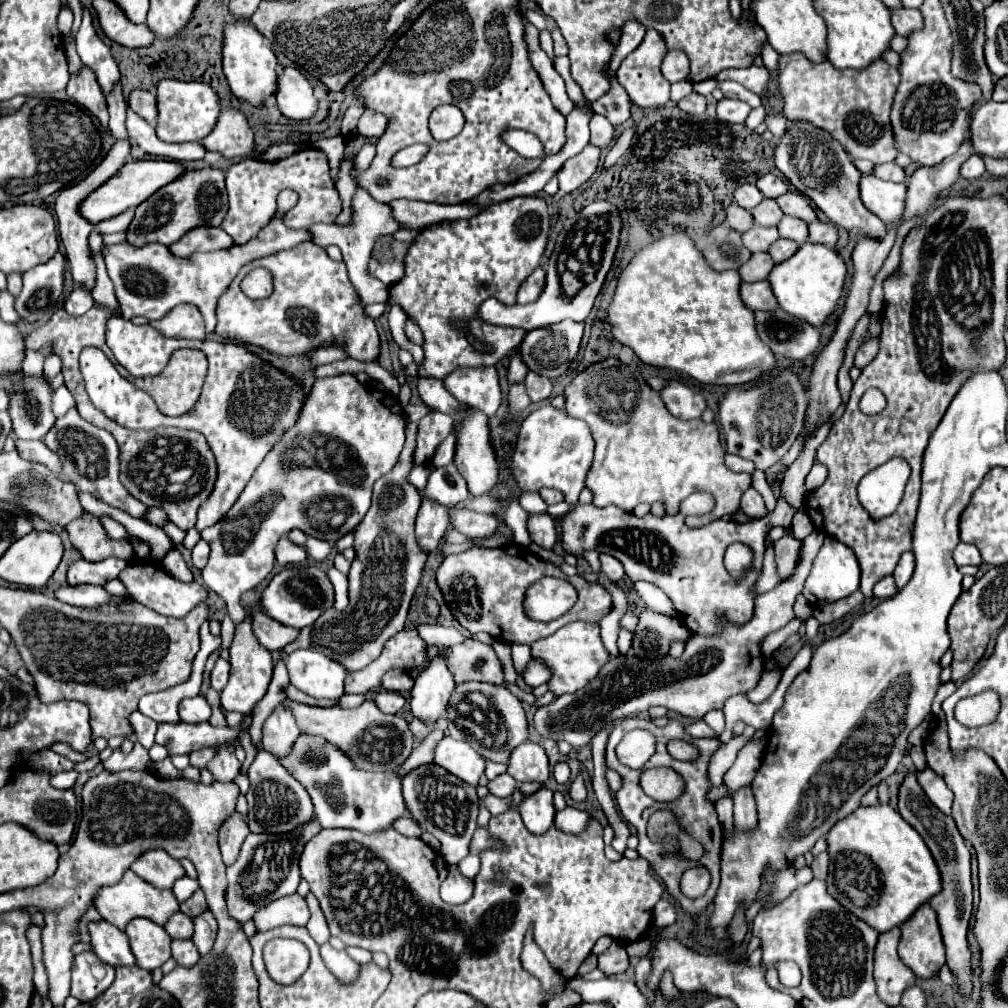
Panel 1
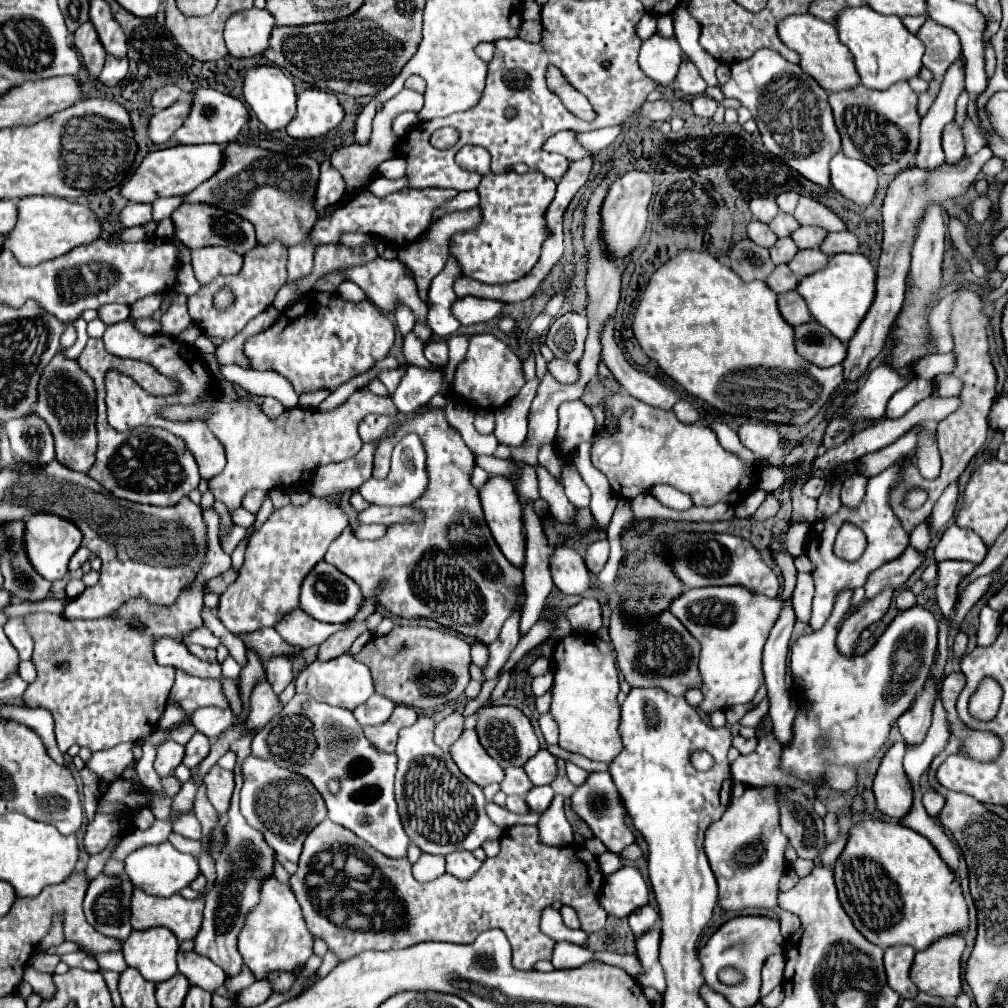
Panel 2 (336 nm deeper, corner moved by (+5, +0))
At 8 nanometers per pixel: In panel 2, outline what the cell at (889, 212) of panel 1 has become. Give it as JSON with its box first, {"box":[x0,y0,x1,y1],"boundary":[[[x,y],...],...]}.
{"box":[829,152,877,204],"boundary":[[[843,152],[835,154],[829,162],[831,184],[845,198],[857,204],[869,204],[877,190],[877,172],[863,160],[847,158]]]}

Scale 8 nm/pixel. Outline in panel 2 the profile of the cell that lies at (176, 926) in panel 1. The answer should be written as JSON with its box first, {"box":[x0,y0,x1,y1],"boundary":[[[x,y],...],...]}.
{"box":[177,952,225,994],"boundary":[[[179,952],[177,964],[179,972],[189,980],[191,986],[199,986],[211,994],[225,982],[225,972],[217,964],[209,962],[205,956],[193,952]]]}

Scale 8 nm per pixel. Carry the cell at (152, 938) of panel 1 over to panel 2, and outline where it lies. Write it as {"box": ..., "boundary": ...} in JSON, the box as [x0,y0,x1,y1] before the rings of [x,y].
{"box":[123,928,179,984],"boundary":[[[149,928],[149,930],[143,930],[143,932],[133,930],[123,944],[125,962],[129,966],[137,968],[145,980],[155,982],[155,984],[159,984],[163,980],[169,980],[171,976],[177,974],[177,960],[175,960],[177,950],[179,950],[179,940],[167,928]]]}

